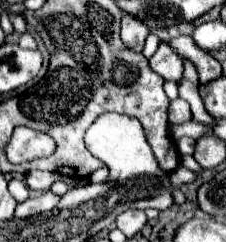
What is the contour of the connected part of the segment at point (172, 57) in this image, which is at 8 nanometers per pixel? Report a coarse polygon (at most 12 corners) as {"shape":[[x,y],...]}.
{"shape":[[160,41],[150,67],[164,79],[182,77],[182,59]]}

